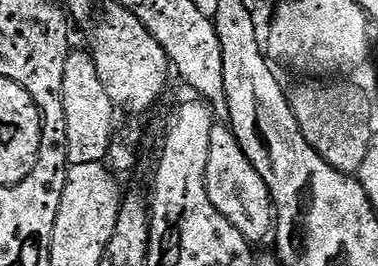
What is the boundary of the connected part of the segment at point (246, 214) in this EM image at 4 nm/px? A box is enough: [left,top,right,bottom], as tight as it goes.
[205,127,274,244]

